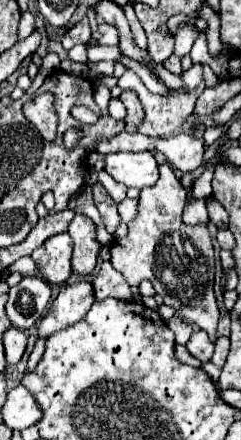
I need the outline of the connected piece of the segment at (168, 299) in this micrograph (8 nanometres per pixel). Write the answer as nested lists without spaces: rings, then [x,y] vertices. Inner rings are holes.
[[[168,163],[158,165],[160,179],[156,185],[142,189],[138,199],[138,215],[128,223],[128,235],[112,243],[112,267],[120,271],[130,287],[138,287],[142,279],[148,279],[156,293],[164,299],[164,305],[176,309],[176,315],[204,329],[212,341],[216,341],[218,307],[214,299],[214,253],[212,239],[206,225],[182,223],[182,211],[186,205],[186,191],[180,179],[174,175]]]

